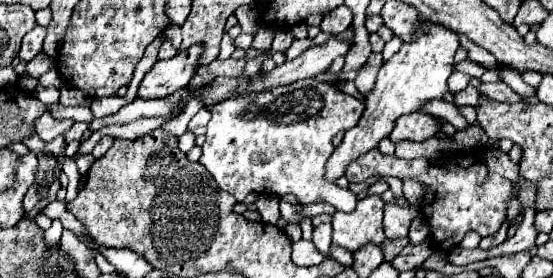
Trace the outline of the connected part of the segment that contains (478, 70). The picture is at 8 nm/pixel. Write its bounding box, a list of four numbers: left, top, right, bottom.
[456,59,486,77]

